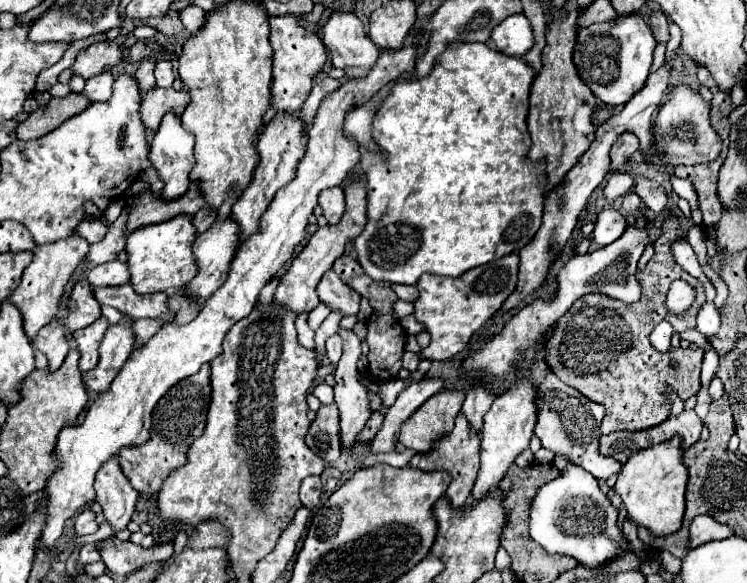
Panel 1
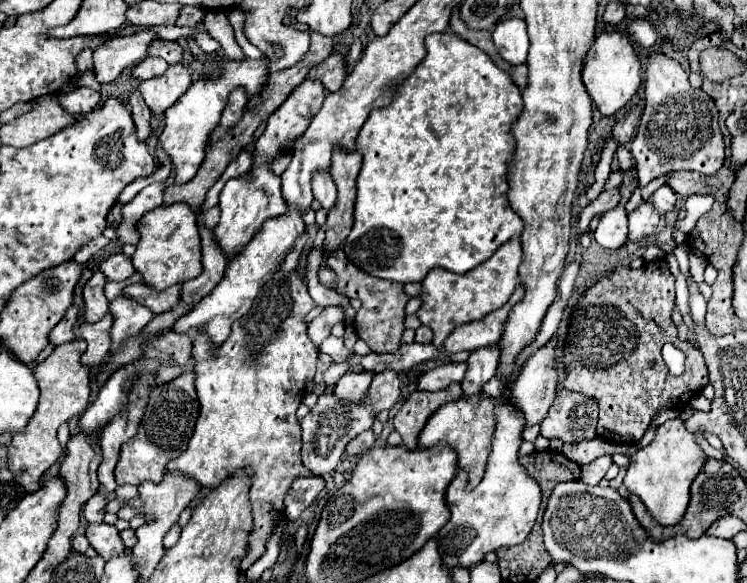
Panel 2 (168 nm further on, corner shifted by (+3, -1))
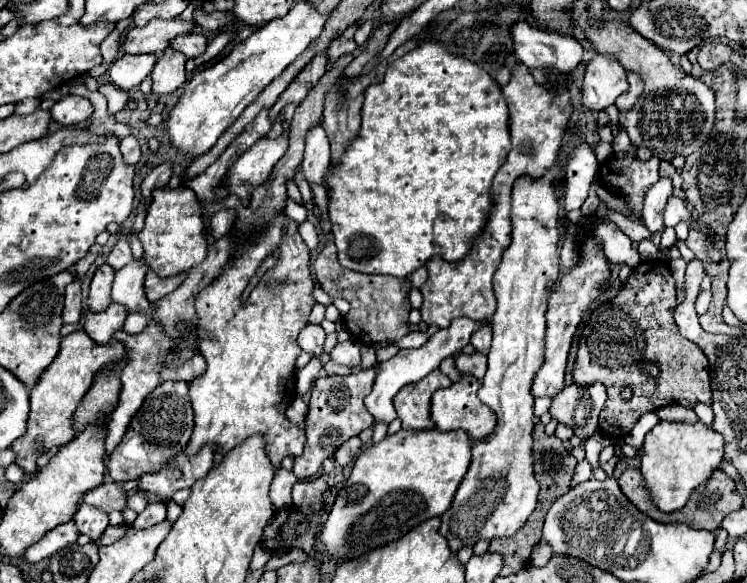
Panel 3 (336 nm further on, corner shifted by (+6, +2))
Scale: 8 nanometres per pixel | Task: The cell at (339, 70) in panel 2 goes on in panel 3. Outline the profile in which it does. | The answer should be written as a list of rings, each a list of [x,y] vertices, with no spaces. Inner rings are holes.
[[[360,22],[348,26],[348,30],[344,30],[344,34],[340,34],[338,38],[332,40],[332,44],[328,46],[326,50],[326,56],[330,58],[330,62],[338,60],[342,54],[348,54],[348,52],[354,52],[356,50],[356,42],[354,42],[354,32],[356,28],[360,26]]]

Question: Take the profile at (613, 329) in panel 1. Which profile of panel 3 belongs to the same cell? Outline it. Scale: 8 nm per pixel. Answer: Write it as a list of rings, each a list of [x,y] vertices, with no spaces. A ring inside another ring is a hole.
[[[656,260],[656,262],[642,262],[636,270],[632,270],[626,286],[620,288],[618,296],[602,306],[598,306],[592,316],[588,318],[586,326],[582,328],[582,338],[578,346],[578,358],[574,366],[574,382],[580,386],[602,382],[608,388],[608,400],[602,410],[602,432],[612,432],[614,436],[622,438],[626,436],[638,418],[646,412],[652,412],[656,408],[676,404],[680,398],[686,398],[690,406],[696,404],[712,404],[712,392],[710,392],[710,372],[708,372],[708,358],[690,340],[684,340],[680,332],[676,330],[672,310],[676,306],[676,282],[672,278],[672,272],[668,264]],[[622,386],[632,386],[634,396],[632,400],[624,402],[620,398]]]

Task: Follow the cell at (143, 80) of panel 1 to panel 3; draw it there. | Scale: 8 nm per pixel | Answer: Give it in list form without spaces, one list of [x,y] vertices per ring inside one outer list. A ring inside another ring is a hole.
[[[126,136],[124,140],[120,140],[120,152],[122,152],[124,164],[128,164],[128,166],[138,164],[138,160],[140,160],[140,146],[138,146],[138,140],[134,136]]]

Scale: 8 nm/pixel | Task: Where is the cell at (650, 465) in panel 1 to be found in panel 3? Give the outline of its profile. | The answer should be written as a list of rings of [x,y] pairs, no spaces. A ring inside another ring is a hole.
[[[658,422],[644,440],[644,452],[642,452],[642,476],[646,480],[646,486],[652,492],[654,504],[662,512],[674,512],[680,510],[688,498],[690,492],[704,484],[714,470],[720,468],[720,462],[724,458],[724,438],[708,428],[702,422]]]

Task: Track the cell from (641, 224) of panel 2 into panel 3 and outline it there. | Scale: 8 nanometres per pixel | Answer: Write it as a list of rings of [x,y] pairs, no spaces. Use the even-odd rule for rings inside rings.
[[[660,178],[652,190],[648,190],[642,208],[642,220],[650,232],[661,232],[664,229],[664,206],[672,196],[672,180]]]

